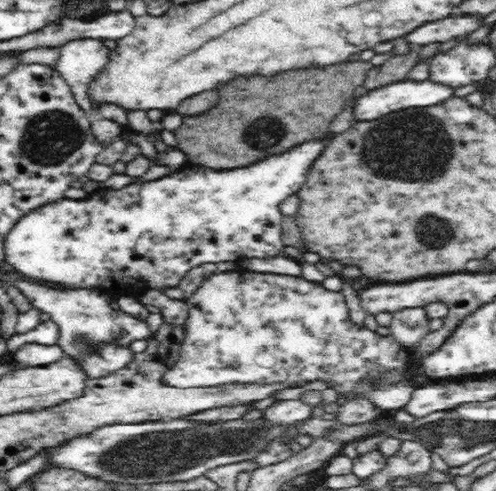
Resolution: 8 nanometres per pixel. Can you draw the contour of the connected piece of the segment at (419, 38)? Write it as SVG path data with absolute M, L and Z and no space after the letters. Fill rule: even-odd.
M444 18L444 20L436 20L436 22L425 22L414 28L410 34L405 34L406 43L416 46L422 44L424 46L430 43L444 43L460 36L462 33L474 32L480 29L480 18Z

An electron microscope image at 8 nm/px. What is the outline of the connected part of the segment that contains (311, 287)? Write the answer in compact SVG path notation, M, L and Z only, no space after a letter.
M244 270L238 271L221 271L216 272L206 278L201 284L200 288L188 298L190 303L189 318L186 320L186 344L182 348L182 356L178 363L165 376L166 383L176 385L178 388L188 388L190 385L202 385L203 387L212 385L221 385L226 383L247 383L247 382L274 382L274 381L288 381L293 383L295 380L328 380L336 390L346 392L347 398L352 398L358 394L364 393L370 399L374 399L374 403L380 405L385 411L392 409L402 409L405 404L411 399L414 384L411 382L404 382L404 384L396 384L396 386L388 386L384 390L371 390L369 383L359 384L359 380L366 375L370 375L368 380L372 380L378 373L401 367L407 361L407 352L402 350L395 340L390 336L382 338L378 333L365 328L356 328L353 322L350 321L350 308L348 308L348 300L342 292L328 292L322 284L318 284L318 280L304 280L302 276L282 276L278 274L258 274L258 272L250 272Z

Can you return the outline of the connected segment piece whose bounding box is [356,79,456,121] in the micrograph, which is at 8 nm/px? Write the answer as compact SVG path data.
M403 80L372 90L364 96L356 108L358 120L372 120L406 108L440 106L456 96L456 88L450 84L438 84L434 80Z

